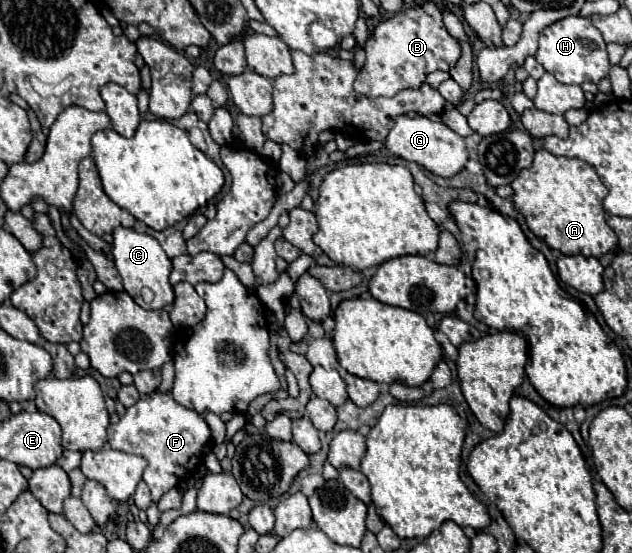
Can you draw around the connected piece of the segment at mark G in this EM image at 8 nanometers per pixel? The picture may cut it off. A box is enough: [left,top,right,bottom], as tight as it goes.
[384,115,468,177]

